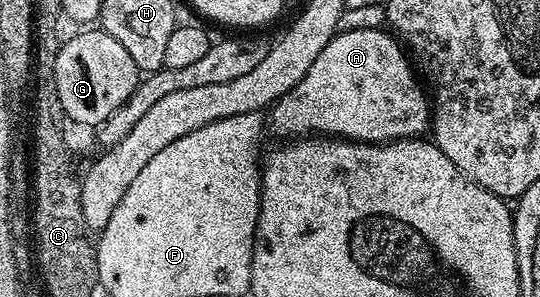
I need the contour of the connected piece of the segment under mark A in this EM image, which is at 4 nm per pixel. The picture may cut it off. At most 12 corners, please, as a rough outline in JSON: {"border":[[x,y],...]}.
{"border":[[337,33],[273,133],[415,139],[429,96],[401,40]]}

